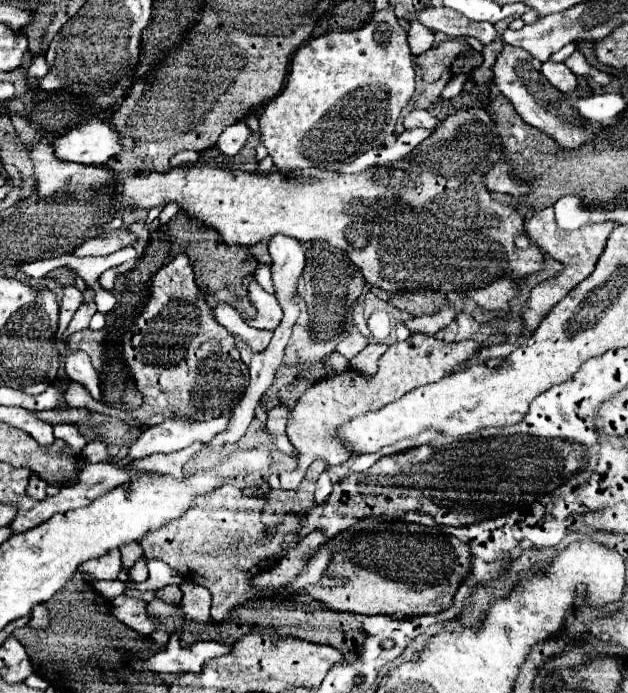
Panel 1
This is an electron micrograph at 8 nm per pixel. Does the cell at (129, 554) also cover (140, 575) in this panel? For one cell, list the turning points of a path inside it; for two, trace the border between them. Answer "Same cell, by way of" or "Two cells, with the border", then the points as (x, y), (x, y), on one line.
Two cells, with the border (127, 572), (134, 565), (134, 562), (137, 559), (143, 557)

